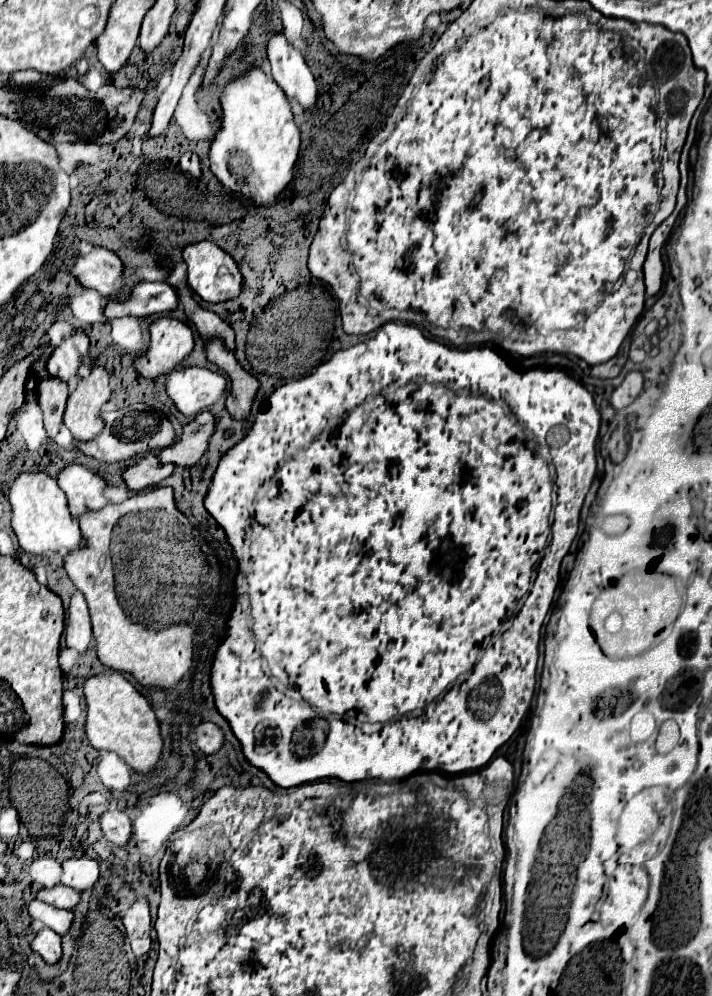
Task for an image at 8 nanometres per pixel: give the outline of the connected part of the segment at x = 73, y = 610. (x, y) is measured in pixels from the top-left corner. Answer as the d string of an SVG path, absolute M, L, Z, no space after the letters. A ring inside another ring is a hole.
M74 593L68 611L70 611L70 617L68 617L66 629L64 629L66 645L80 651L80 653L94 649L96 639L92 635L92 623L90 623L90 613L88 613L88 605L84 601L84 595Z

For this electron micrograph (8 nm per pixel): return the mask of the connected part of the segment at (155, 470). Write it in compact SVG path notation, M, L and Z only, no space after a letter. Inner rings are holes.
M148 453L136 465L126 469L124 481L132 491L144 491L156 487L162 479L170 477L174 471L176 471L174 463L162 463L156 455Z

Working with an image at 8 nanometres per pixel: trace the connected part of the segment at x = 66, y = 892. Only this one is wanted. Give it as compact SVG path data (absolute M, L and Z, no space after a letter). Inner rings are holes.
M56 885L56 887L50 887L50 889L42 889L36 899L44 901L48 905L54 905L58 909L74 909L80 903L80 893L72 887Z

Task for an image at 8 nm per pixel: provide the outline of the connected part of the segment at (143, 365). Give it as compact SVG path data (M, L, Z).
M164 317L150 325L150 345L134 367L148 379L166 377L182 367L184 359L194 351L194 333L190 325Z

